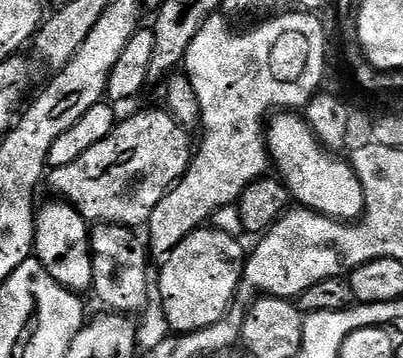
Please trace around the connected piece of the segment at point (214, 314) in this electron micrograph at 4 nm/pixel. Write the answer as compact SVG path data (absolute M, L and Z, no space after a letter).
M202 225L192 231L175 249L164 256L161 267L161 276L156 276L155 286L162 295L162 313L166 328L173 333L190 334L201 330L223 318L229 307L233 304L237 290L240 287L244 273L247 251L241 248L242 240L236 235L228 235L218 231L212 225Z

